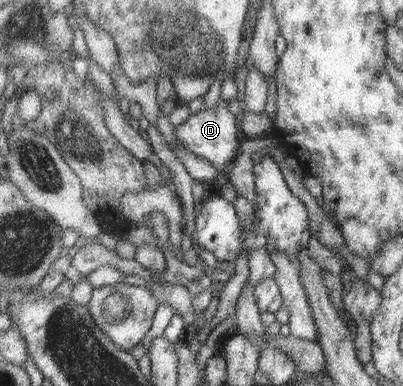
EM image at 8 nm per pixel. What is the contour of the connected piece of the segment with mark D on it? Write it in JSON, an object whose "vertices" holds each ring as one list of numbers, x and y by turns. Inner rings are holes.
{"vertices":[[219,101,216,108,202,108,196,114,191,114,189,119,174,130,176,140,179,140,187,150,213,162,213,166,219,168,219,171,226,171,231,167,231,163,238,157,237,151,244,138,238,117,227,107,228,101]]}

